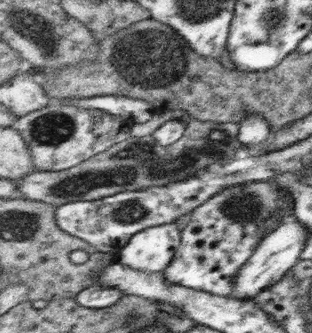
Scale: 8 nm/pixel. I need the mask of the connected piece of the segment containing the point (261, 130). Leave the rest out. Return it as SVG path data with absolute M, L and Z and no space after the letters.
M250 112L246 118L242 118L240 131L238 132L238 141L244 145L253 146L259 156L264 157L272 153L268 138L271 136L269 124L260 114Z

